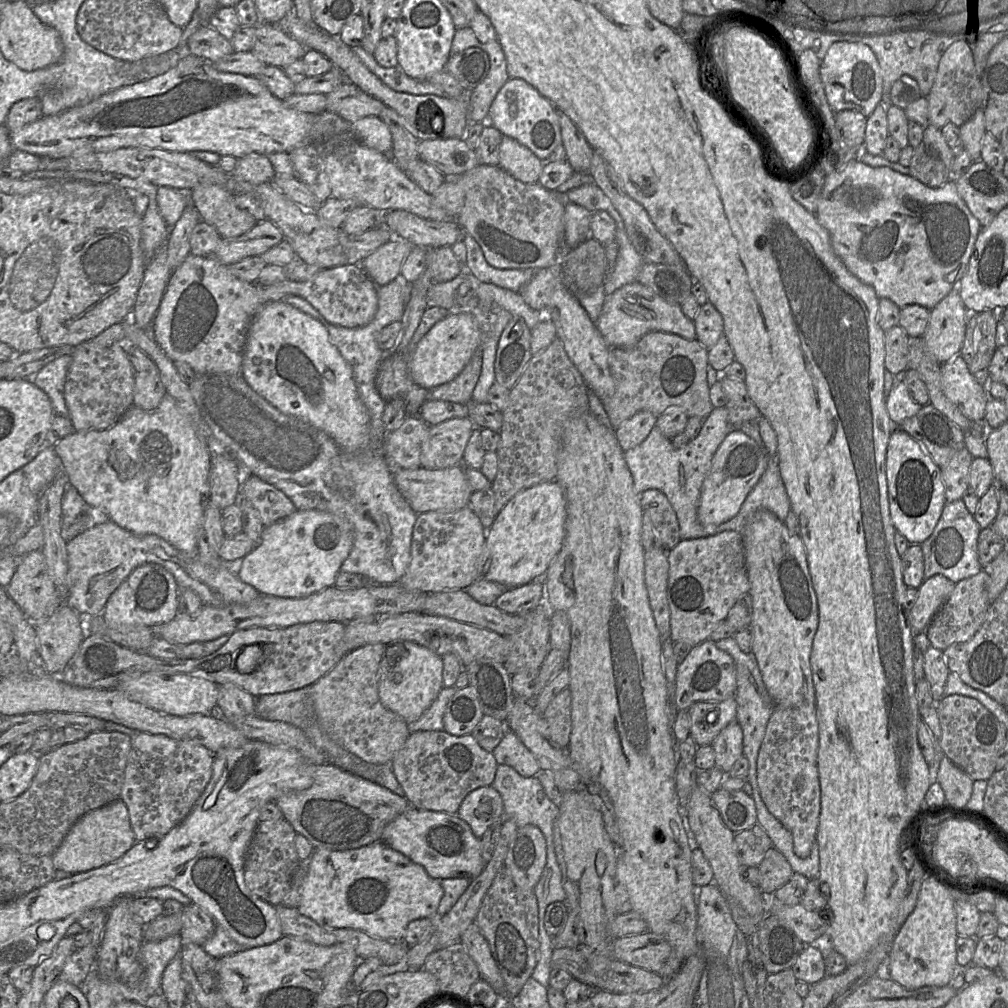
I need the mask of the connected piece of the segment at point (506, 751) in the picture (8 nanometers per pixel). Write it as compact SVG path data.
M512 731L505 732L500 743L492 751L498 764L513 767L521 776L531 777L540 770L532 752Z

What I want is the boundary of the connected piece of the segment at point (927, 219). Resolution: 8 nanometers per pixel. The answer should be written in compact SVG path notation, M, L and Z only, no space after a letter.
M852 160L843 169L825 176L815 217L828 231L832 248L846 268L872 286L879 299L888 298L899 308L918 304L931 310L957 288L982 229L960 197L954 180L931 188L910 175L888 167L871 167L859 160Z

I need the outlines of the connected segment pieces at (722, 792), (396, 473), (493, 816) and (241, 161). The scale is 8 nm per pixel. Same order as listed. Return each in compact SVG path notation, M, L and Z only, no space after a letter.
M717 789L712 795L724 824L734 833L751 828L757 823L755 801L741 790Z
M462 464L439 470L421 467L393 469L392 477L402 496L417 514L429 511L455 512L469 505L470 496L474 492L466 479Z
M482 786L471 791L463 799L457 812L458 817L470 826L478 839L492 824L499 821L503 814L502 797L492 786Z
M250 153L237 159L236 166L231 175L238 181L259 185L271 182L275 171L266 155Z

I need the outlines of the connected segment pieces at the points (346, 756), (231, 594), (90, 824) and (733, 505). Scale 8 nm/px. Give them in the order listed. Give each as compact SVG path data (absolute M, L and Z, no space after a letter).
M310 685L289 692L267 694L257 697L255 699L255 714L265 720L285 722L298 727L319 749L325 753L328 763L354 775L377 783L389 789L394 794L405 797L405 792L398 783L392 771L391 764L378 765L365 762L356 755L348 752L324 732L314 713L313 701L310 697Z
M113 522L93 526L67 541L68 596L66 603L80 616L89 619L102 614L112 593L137 567L154 563L171 573L180 590L192 590L203 606L223 607L246 604L259 593L232 574L221 560L218 565L205 565L197 557L187 557L162 538L153 535L136 535Z
M121 798L82 816L52 855L56 870L69 874L87 872L119 860L136 843L127 806Z
M731 430L712 459L700 493L697 517L702 525L719 525L733 518L757 484L768 464L769 454L741 430Z

